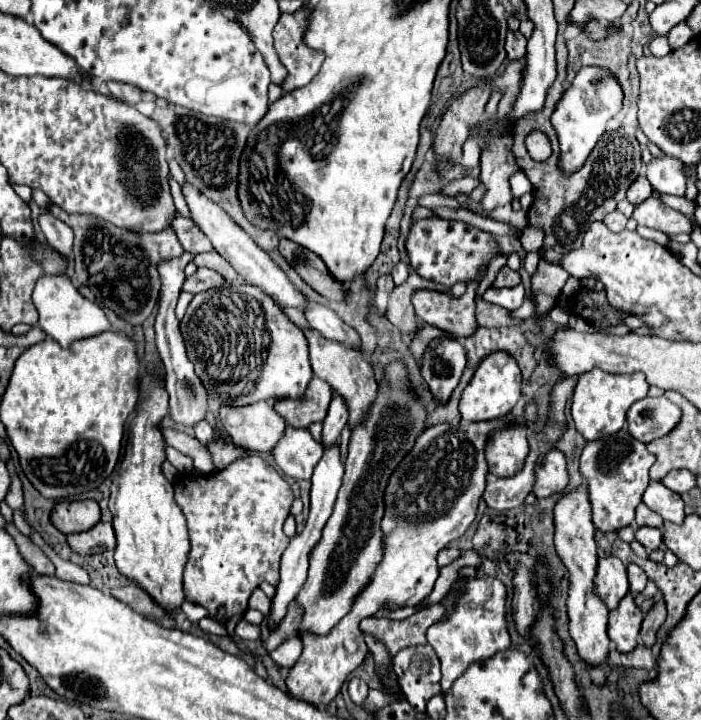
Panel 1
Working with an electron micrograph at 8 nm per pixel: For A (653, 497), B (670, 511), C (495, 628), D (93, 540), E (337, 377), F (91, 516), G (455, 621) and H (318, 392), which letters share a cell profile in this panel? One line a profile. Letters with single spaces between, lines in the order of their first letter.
A B
C G
D
E
F
H

